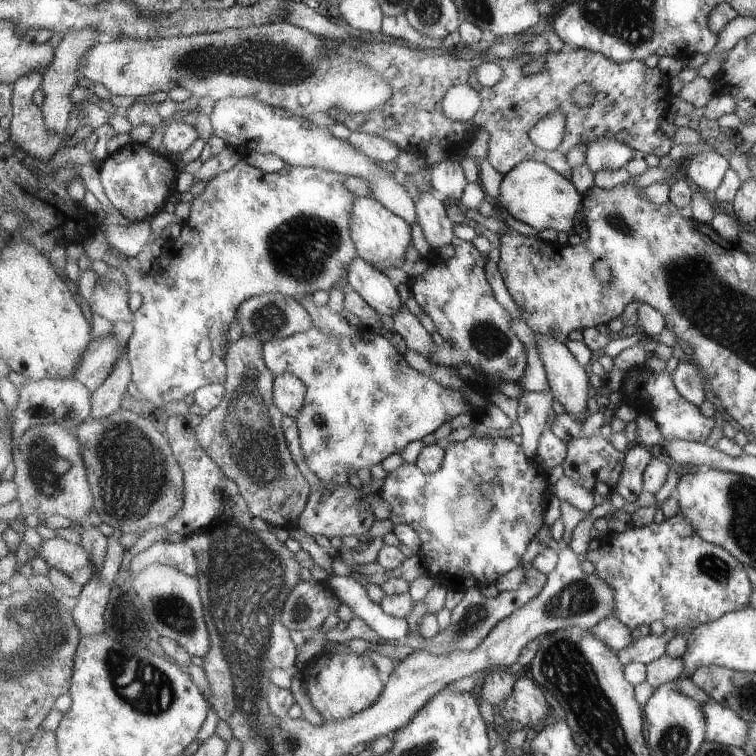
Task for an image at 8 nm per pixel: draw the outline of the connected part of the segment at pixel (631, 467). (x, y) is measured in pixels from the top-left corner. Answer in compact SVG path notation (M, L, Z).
M636 445L626 451L625 464L616 492L627 503L633 503L641 496L644 490L644 472L653 459L653 452L643 445Z

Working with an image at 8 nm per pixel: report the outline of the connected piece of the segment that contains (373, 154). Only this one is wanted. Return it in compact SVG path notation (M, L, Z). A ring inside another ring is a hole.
M334 123L331 126L327 126L327 130L341 138L341 140L347 140L351 148L363 152L363 156L367 158L373 158L379 162L393 162L399 158L401 150L397 144L393 144L391 140L385 140L385 138L379 138L379 136L373 136L369 133L351 132L347 126L343 124Z

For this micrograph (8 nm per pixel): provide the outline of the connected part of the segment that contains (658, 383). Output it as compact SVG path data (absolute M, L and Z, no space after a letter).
M645 365L631 368L625 374L623 380L624 404L632 407L639 413L645 413L649 418L654 418L659 430L663 433L665 440L686 440L707 442L711 436L711 430L715 427L713 417L703 414L700 406L689 402L684 396L681 396L675 386L673 373L663 369L661 372L654 373Z

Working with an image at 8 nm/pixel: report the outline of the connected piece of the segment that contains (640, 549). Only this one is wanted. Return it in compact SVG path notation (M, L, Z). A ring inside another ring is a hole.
M683 513L665 518L659 524L651 522L643 527L631 526L623 532L611 531L599 538L598 549L589 551L585 560L593 563L594 573L615 590L613 616L631 630L643 624L651 626L657 621L669 630L693 630L702 624L719 620L727 613L749 608L753 594L753 584L743 563L725 547L701 538Z

